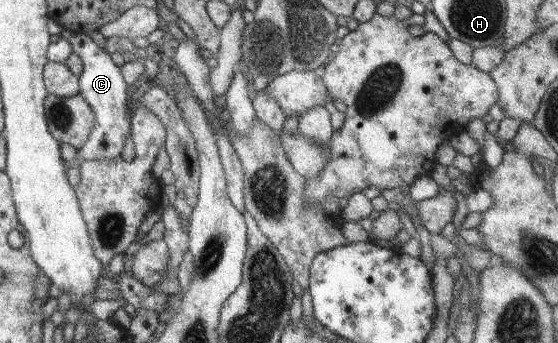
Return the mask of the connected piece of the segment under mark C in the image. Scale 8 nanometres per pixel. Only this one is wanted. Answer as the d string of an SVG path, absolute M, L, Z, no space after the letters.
M63 28L61 39L67 40L72 52L81 57L83 71L78 78L79 94L90 104L94 112L94 127L84 145L78 150L80 156L67 162L67 178L73 188L80 181L80 164L83 161L106 161L121 157L125 138L130 134L130 116L127 114L127 86L121 69L113 63L109 53L100 48L87 33L78 33Z

